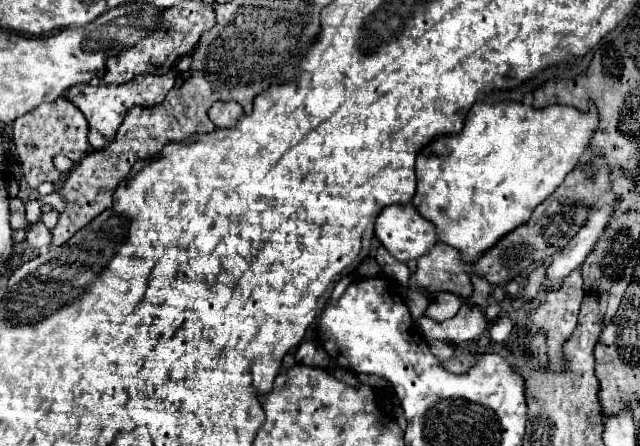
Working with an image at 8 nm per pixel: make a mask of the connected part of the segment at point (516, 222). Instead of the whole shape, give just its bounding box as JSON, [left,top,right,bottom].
[413,102,597,262]

